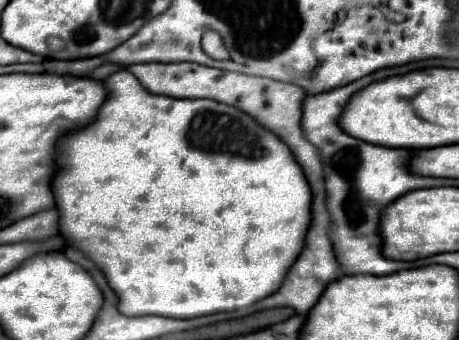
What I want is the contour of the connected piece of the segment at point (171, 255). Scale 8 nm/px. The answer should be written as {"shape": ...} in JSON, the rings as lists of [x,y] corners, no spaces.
{"shape":[[[126,68],[110,74],[104,80],[108,98],[98,112],[94,124],[66,134],[58,144],[58,172],[54,176],[54,194],[56,208],[60,212],[60,234],[66,242],[80,252],[84,252],[96,266],[102,268],[108,284],[118,294],[118,310],[126,316],[166,316],[166,318],[198,318],[216,312],[230,312],[244,306],[250,306],[270,294],[274,294],[290,266],[296,262],[298,254],[306,244],[306,232],[312,222],[312,190],[302,174],[298,162],[290,154],[290,148],[260,122],[250,118],[246,112],[236,106],[228,106],[214,100],[176,100],[168,96],[154,96],[146,92],[132,72]]]}

